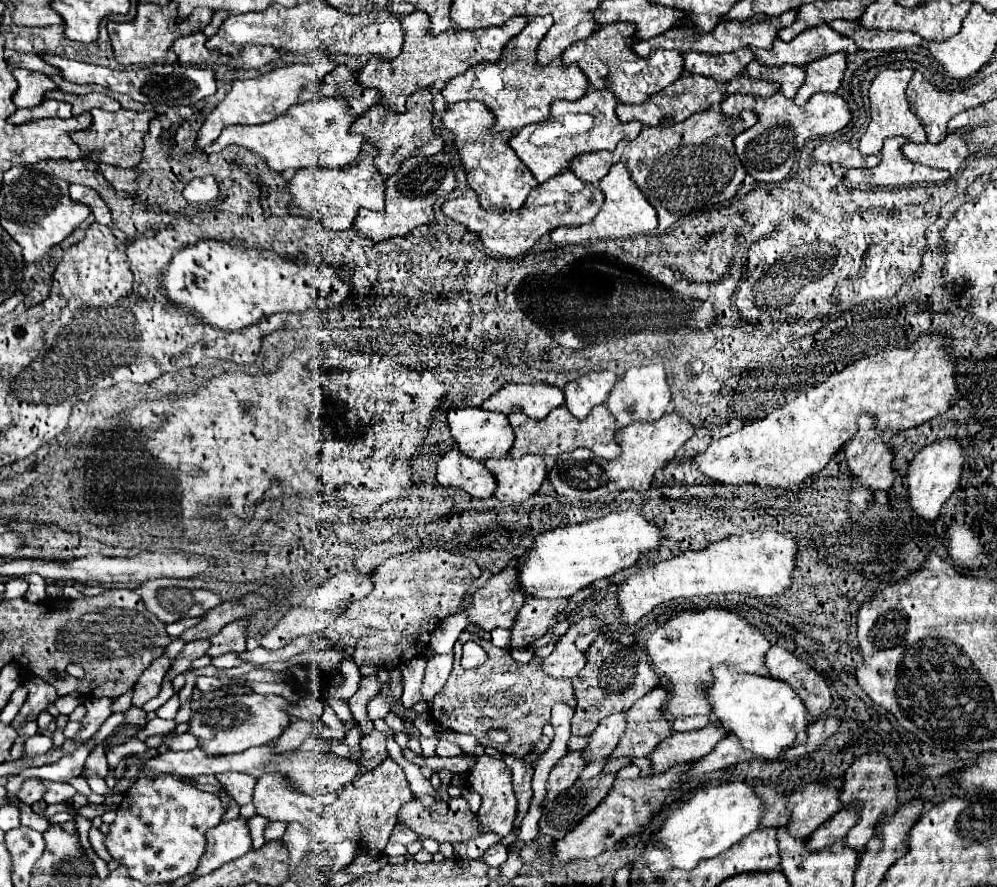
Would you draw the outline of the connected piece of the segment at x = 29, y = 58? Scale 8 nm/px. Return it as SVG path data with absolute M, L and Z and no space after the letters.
M17 52L17 54L11 56L9 62L11 62L11 68L15 68L15 66L29 68L29 70L37 70L37 72L43 72L43 74L49 74L49 76L59 74L59 70L53 68L53 66L49 66L49 64L45 64L39 54L19 54Z

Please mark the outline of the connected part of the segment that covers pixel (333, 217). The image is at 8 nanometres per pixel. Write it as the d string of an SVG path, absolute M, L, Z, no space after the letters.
M365 142L361 154L357 156L357 162L351 162L345 168L301 168L293 174L289 180L289 192L293 196L293 214L301 216L319 216L323 226L329 230L349 230L353 226L353 220L359 212L359 208L369 210L383 210L385 206L385 176L375 166L377 146L371 146L371 142Z

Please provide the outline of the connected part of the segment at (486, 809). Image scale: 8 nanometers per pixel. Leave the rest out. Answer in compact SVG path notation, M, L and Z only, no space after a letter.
M479 756L475 768L471 768L469 776L465 776L465 782L469 788L473 788L475 792L481 794L481 808L477 812L479 832L481 834L495 832L497 836L505 838L513 830L513 822L517 816L517 798L515 798L515 792L511 786L511 772L505 766L505 762L491 758L491 756Z

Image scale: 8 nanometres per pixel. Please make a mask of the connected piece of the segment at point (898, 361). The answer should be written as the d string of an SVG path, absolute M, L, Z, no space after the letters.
M923 334L923 336L919 338L919 342L917 342L915 346L911 346L911 348L907 348L907 350L881 352L881 354L877 354L877 356L869 356L869 358L863 358L863 360L859 360L859 362L847 366L845 370L841 370L841 372L837 372L837 374L831 374L825 382L821 382L821 384L809 388L807 392L799 394L797 398L785 402L783 406L779 406L779 408L777 408L775 412L771 412L769 416L765 416L765 418L761 418L761 420L757 420L757 422L753 422L753 424L747 424L747 426L743 426L739 432L729 434L729 436L725 436L725 438L721 438L721 440L713 442L703 454L697 454L697 456L693 458L693 462L697 462L697 466L699 466L699 470L705 474L705 478L709 478L709 480L715 482L715 484L723 484L723 486L727 486L727 484L729 484L729 486L755 484L755 486L767 488L767 490L777 490L777 488L781 488L781 490L792 490L799 482L803 482L805 478L809 478L809 476L813 476L813 474L817 474L817 472L821 472L821 470L825 468L825 464L831 460L831 456L833 456L837 450L841 450L843 444L857 432L857 418L859 418L861 414L871 414L871 416L873 416L873 428L877 430L877 434L895 434L895 432L901 432L901 430L909 430L909 428L913 428L913 426L919 426L921 422L927 422L927 420L931 420L933 416L943 414L943 410L949 408L955 398L957 398L957 390L955 390L955 378L953 378L953 354L951 354L949 348L943 348L943 338L941 338L939 334Z

